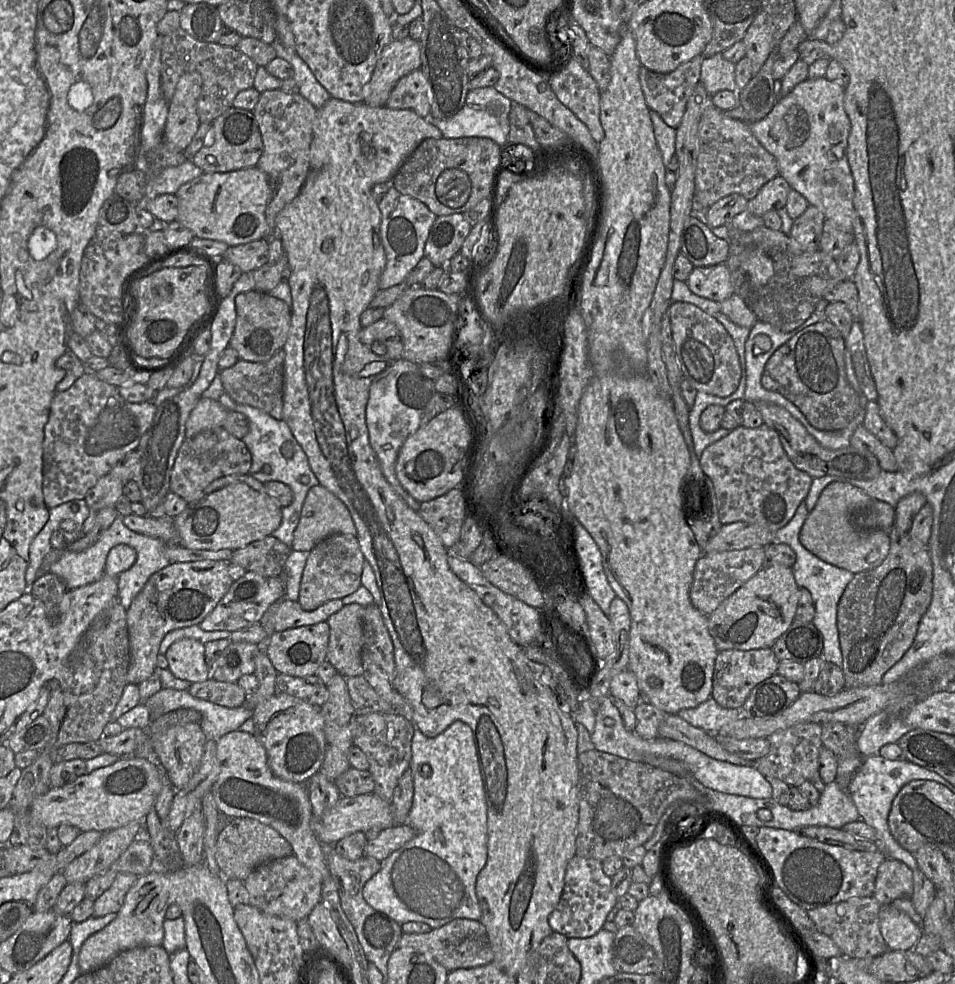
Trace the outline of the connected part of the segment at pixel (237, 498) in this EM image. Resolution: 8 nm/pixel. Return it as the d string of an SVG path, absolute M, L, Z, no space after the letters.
M250 474L231 475L211 482L202 496L173 519L179 545L191 550L236 551L270 536L281 524L282 507L268 495L265 485Z

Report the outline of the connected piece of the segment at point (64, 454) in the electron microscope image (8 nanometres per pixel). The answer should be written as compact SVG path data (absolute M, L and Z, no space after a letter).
M85 372L63 392L56 392L44 428L42 491L48 509L63 503L84 499L88 490L108 474L129 452L136 449L150 427L157 406L153 401L130 403L122 398L118 388L100 380L93 372Z

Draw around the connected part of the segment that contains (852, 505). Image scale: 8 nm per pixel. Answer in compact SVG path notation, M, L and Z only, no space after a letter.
M848 482L830 483L820 494L801 528L801 544L821 560L853 574L880 566L890 549L888 533L881 530L860 531L852 522L855 513L866 508L872 500L864 491Z

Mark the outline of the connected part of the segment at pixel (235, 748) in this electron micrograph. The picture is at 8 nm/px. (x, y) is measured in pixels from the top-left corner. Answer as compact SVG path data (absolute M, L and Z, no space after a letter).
M235 730L219 738L216 745L218 773L212 788L215 805L227 819L250 818L274 828L292 847L293 854L322 882L330 877L327 850L310 828L311 803L304 784L275 776L267 762L264 746L255 734Z

